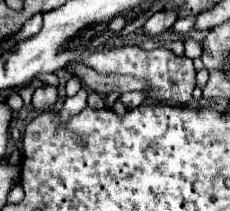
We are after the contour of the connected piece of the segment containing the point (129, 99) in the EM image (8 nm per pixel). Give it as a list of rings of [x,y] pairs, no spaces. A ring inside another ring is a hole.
[[[127,92],[127,94],[119,96],[119,102],[123,102],[125,108],[135,108],[141,102],[145,102],[145,98],[141,98],[141,92]]]

